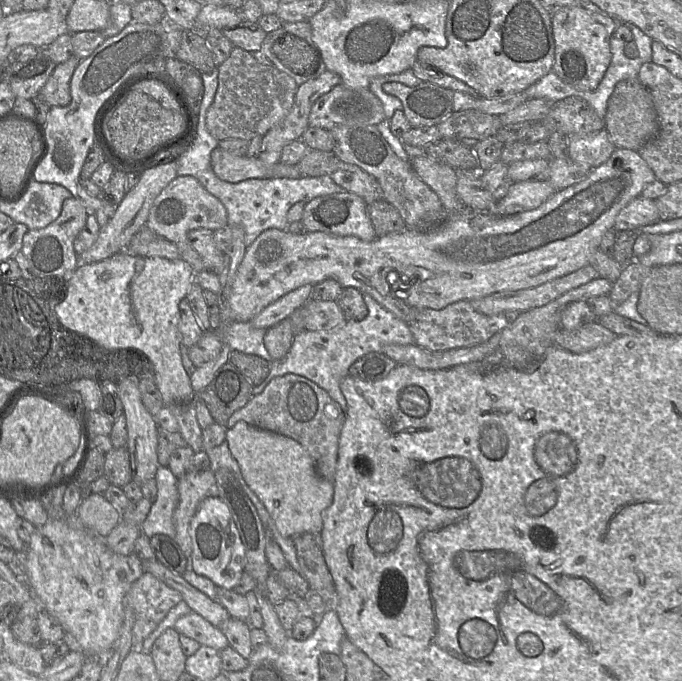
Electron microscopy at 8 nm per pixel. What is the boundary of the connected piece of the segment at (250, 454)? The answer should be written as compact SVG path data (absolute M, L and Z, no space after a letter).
M243 421L227 429L226 441L245 482L264 504L282 536L321 533L323 512L333 501L334 483L318 474L313 459L300 443Z

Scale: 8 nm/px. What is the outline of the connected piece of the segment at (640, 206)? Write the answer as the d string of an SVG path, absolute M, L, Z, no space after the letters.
M639 195L619 212L613 229L617 232L640 229L658 221L660 221L660 217L656 201Z

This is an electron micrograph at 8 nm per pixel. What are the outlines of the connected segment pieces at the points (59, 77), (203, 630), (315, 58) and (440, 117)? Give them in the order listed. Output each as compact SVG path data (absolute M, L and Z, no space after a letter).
M72 55L67 61L57 64L39 95L51 106L66 106L71 101L70 81L80 59Z
M193 611L180 617L176 621L174 629L179 635L187 636L201 645L211 647L217 651L229 646L226 636L218 627Z
M285 33L278 37L272 50L281 63L297 75L318 77L326 69L318 48L296 35Z
M422 81L415 87L392 82L384 85L384 91L402 102L413 128L438 125L453 112L454 91L431 82Z

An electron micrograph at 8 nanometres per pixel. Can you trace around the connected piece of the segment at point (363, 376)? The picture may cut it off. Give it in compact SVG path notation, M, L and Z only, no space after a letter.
M369 352L350 366L348 375L367 382L379 381L397 365L396 361L382 352Z

